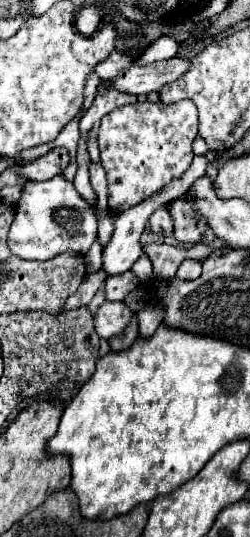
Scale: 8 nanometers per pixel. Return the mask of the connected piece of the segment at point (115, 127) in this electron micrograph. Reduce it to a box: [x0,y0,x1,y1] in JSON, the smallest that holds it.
[98,100,197,214]

